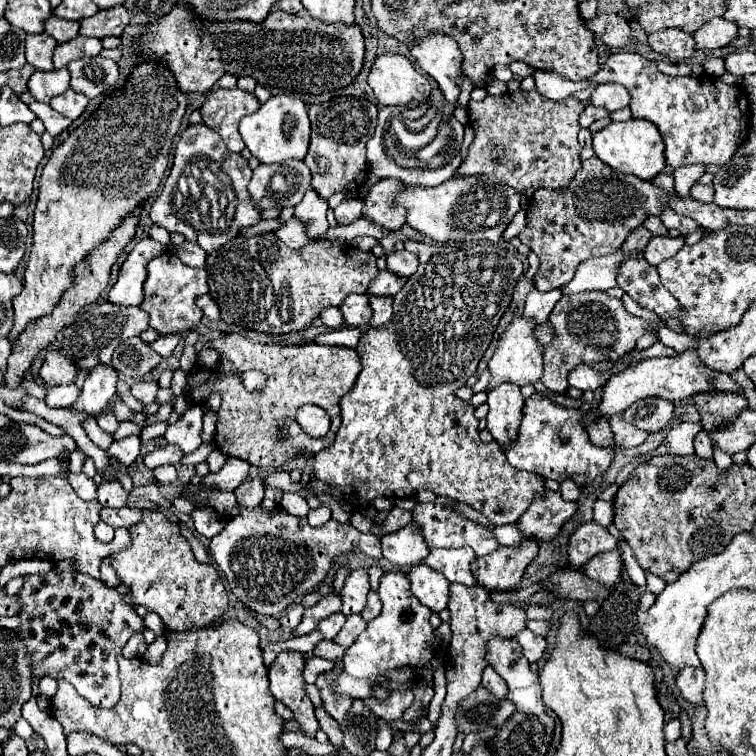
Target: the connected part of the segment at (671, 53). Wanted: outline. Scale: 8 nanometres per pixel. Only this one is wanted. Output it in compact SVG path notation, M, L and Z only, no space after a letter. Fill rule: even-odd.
M664 28L660 32L648 34L648 44L654 52L666 56L670 62L680 62L694 54L694 36L680 28Z

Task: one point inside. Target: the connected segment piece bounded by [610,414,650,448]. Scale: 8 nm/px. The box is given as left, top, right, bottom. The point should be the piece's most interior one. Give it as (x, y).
(628, 436)

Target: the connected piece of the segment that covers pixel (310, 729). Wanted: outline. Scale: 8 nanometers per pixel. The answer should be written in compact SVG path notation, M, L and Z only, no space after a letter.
M280 652L270 666L268 678L272 696L292 710L294 720L300 726L298 732L314 738L320 726L314 716L314 704L304 692L304 664L306 662L300 652Z

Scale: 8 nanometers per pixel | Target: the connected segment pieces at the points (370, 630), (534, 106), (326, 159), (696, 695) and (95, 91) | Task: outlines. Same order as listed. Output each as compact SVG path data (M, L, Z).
M386 572L380 580L378 596L384 604L380 616L368 622L366 630L356 638L356 642L344 652L344 670L354 678L378 678L392 668L410 668L412 672L422 672L430 666L434 652L434 628L430 626L432 610L422 606L410 592L410 582L404 572Z
M538 90L506 92L502 96L486 96L480 102L468 102L468 118L474 128L468 158L456 170L456 176L494 176L512 186L520 194L540 188L564 190L582 170L578 144L578 116L584 102L576 96L564 100L548 100Z
M336 96L328 102L308 106L308 116L312 122L312 138L304 162L312 172L312 188L322 198L330 198L336 192L360 190L368 178L366 142L376 128L376 104L366 98Z
M684 666L676 678L678 688L682 690L682 696L690 702L702 704L702 692L704 692L704 680L706 680L706 672L702 668L694 668L694 666Z
M102 56L94 58L80 58L68 64L70 70L70 86L72 90L96 98L108 88L112 88L118 80L118 64L114 60L106 60Z

